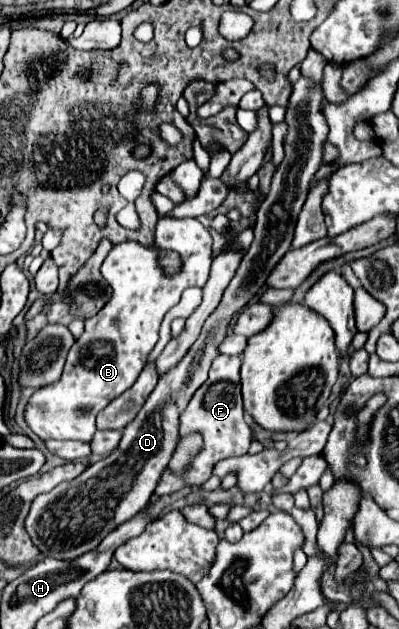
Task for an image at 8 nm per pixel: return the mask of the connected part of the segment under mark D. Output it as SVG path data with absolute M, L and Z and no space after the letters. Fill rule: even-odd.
M301 77L293 85L287 105L287 115L285 115L287 135L283 141L285 157L275 169L271 189L257 211L255 239L249 251L243 255L243 261L235 277L231 279L229 287L225 289L221 303L205 321L203 331L199 339L191 345L189 353L175 367L171 367L167 373L161 375L145 407L139 411L135 421L131 421L125 427L121 445L109 457L93 463L89 469L85 469L85 473L81 473L73 481L67 481L65 485L57 485L57 489L49 493L41 493L33 501L25 521L25 529L31 535L33 543L39 547L41 555L73 561L93 551L119 523L131 519L149 503L157 487L157 481L167 469L169 457L177 447L179 417L187 409L195 391L207 381L211 363L219 355L221 341L227 337L241 309L253 297L259 297L259 293L265 289L269 275L281 261L281 257L291 249L297 215L303 209L315 173L323 165L323 143L329 133L323 107L325 107L323 87L319 83L309 81L309 77Z

